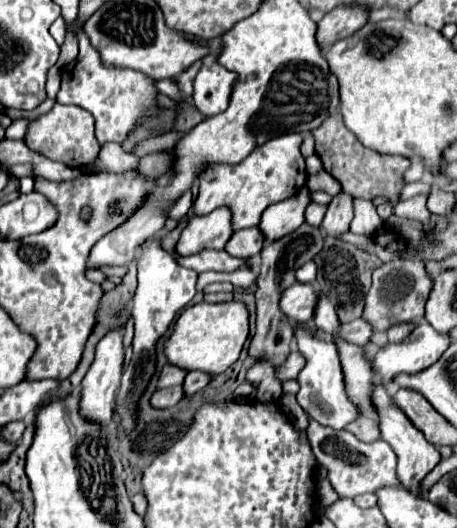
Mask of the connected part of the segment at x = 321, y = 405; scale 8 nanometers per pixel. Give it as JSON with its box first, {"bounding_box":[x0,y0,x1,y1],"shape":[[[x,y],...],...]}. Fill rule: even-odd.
{"bounding_box":[295,331,361,429],"shape":[[[295,331],[295,337],[297,337],[299,351],[307,359],[307,365],[303,367],[303,371],[297,377],[297,381],[301,385],[301,389],[297,393],[297,403],[305,409],[305,413],[309,417],[313,417],[321,425],[329,425],[333,429],[343,429],[349,423],[353,423],[353,419],[359,419],[361,411],[357,411],[357,405],[347,397],[347,391],[345,391],[345,377],[341,371],[341,359],[337,355],[337,347],[333,343],[323,343],[323,341],[315,339],[307,331]]]}

